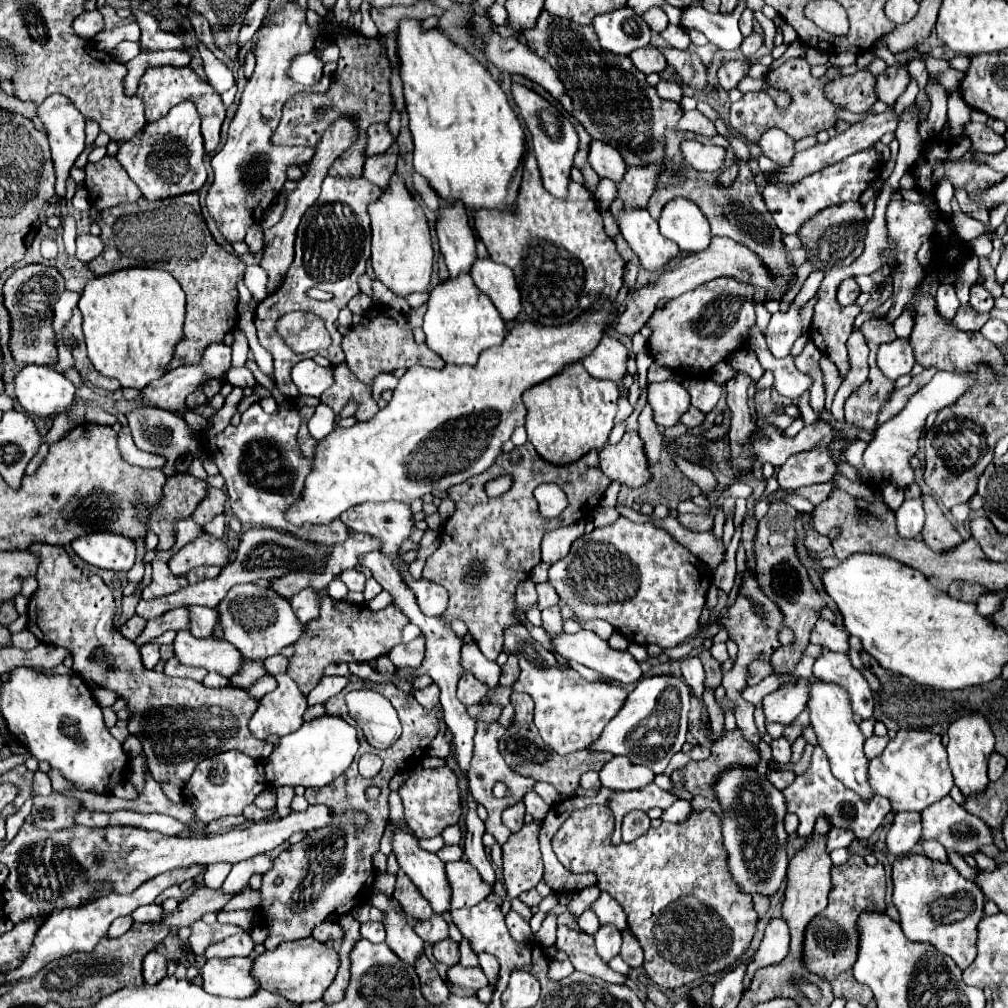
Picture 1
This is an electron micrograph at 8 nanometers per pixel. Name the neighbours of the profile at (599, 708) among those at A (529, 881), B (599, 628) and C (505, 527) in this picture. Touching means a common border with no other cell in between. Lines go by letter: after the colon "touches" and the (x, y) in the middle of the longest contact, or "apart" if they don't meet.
A: apart
B: apart
C: touches (502, 633)

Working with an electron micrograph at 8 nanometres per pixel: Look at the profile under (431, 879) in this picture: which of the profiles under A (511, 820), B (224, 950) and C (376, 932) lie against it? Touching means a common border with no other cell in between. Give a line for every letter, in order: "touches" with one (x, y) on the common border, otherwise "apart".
A: apart
B: apart
C: apart

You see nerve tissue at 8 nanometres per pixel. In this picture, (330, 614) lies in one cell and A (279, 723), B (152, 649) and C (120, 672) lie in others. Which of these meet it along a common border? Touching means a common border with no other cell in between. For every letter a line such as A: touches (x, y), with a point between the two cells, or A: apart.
A: touches (296, 684)
B: apart
C: apart

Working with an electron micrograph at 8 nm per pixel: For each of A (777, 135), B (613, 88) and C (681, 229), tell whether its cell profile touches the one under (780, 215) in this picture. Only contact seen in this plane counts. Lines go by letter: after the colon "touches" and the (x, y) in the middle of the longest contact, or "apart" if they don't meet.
A: apart
B: touches (770, 214)
C: apart

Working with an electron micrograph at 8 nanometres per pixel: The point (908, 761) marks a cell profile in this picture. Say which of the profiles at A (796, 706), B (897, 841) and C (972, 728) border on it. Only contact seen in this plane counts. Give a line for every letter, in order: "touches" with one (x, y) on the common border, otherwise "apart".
A: apart
B: touches (908, 811)
C: touches (948, 765)

